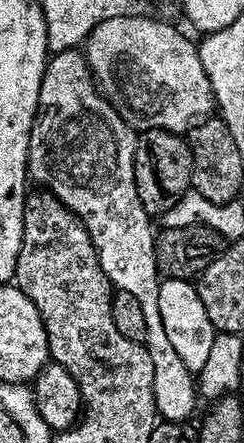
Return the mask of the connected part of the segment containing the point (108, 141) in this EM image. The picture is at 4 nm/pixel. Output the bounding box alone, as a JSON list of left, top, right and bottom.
[28,49,199,422]

